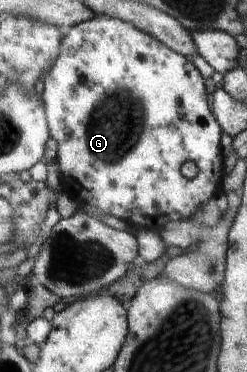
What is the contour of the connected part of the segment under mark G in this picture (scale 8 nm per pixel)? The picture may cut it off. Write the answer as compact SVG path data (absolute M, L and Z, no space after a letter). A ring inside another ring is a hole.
M96 16L94 19L82 22L68 29L61 39L61 48L58 49L58 57L48 72L46 85L42 93L42 101L45 105L46 123L50 128L50 135L58 144L57 161L64 179L70 179L80 193L80 200L86 200L108 215L114 215L118 219L139 228L161 230L166 224L180 219L192 218L214 193L218 191L218 183L224 177L224 161L220 153L220 141L222 141L222 128L218 125L217 117L214 117L213 109L206 103L206 89L204 79L198 73L198 69L175 50L158 41L156 37L137 28L130 22L108 16ZM185 161L192 161L198 167L198 173L193 179L187 179L182 175L180 167Z

